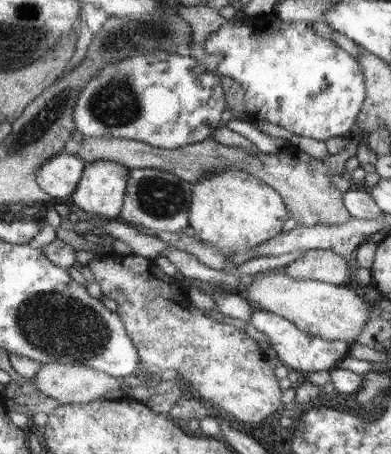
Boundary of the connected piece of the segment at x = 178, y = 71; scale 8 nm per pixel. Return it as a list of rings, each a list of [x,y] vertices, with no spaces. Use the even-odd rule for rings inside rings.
[[[149,51],[109,63],[98,71],[78,96],[73,119],[76,121],[76,130],[85,137],[130,139],[152,147],[178,149],[201,143],[211,137],[210,133],[214,129],[220,128],[222,111],[226,105],[224,91],[220,87],[220,78],[208,73],[206,67],[192,56]]]

